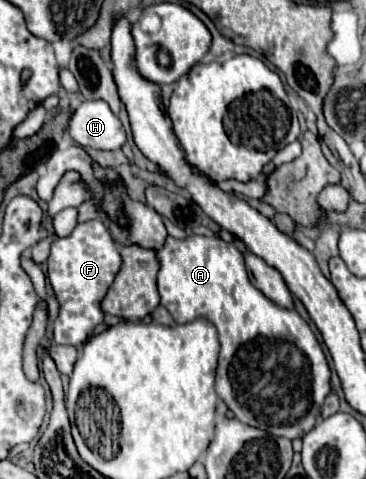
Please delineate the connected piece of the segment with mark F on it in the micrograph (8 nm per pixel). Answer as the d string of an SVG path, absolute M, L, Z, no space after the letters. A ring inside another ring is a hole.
M88 220L78 224L70 236L56 238L52 242L52 250L46 264L50 286L54 288L56 300L60 304L60 312L54 322L54 342L80 346L104 320L100 302L104 300L104 294L108 292L112 280L122 266L122 256L116 248L116 242L112 242L112 236L108 234L104 222Z

